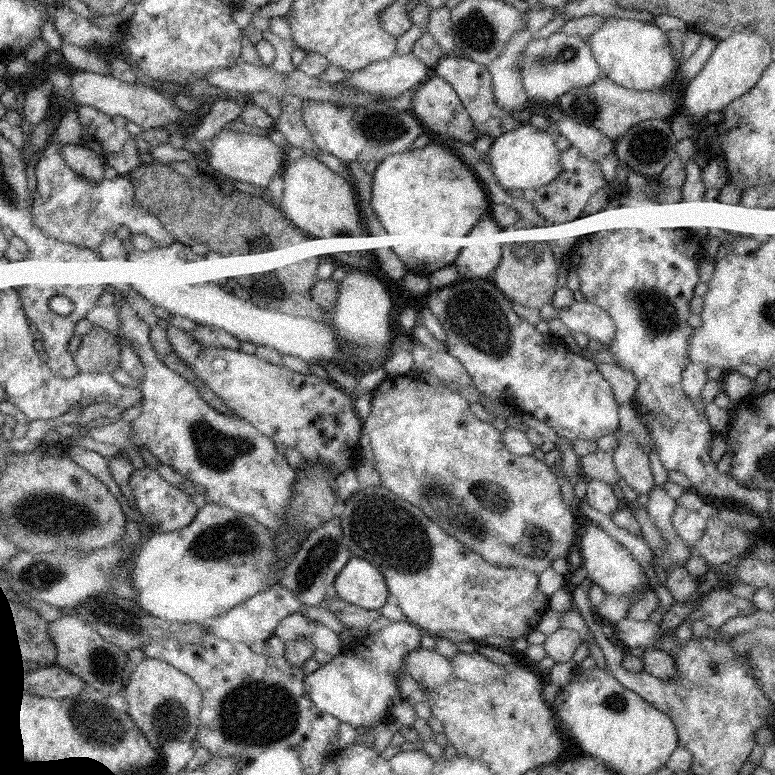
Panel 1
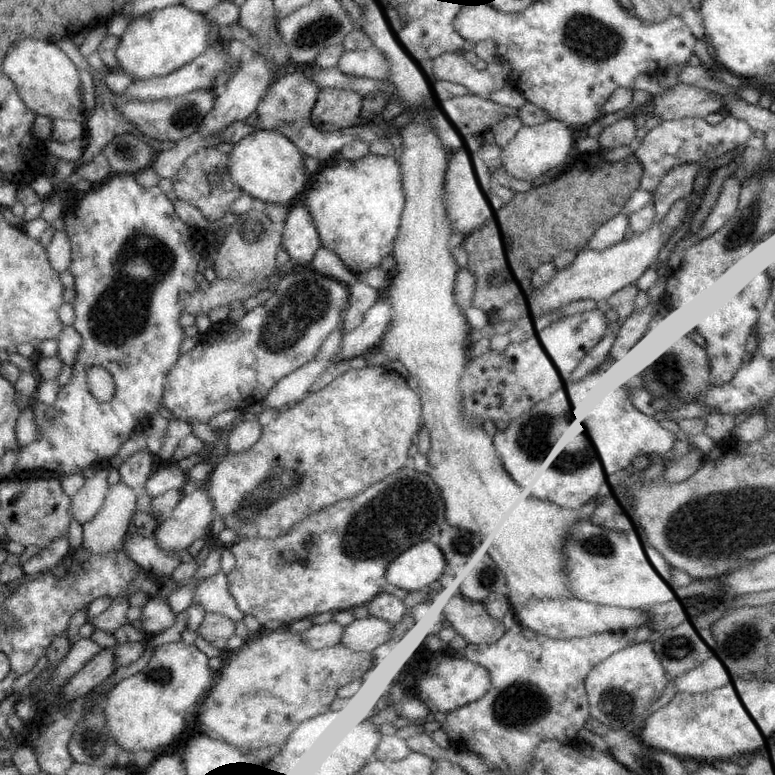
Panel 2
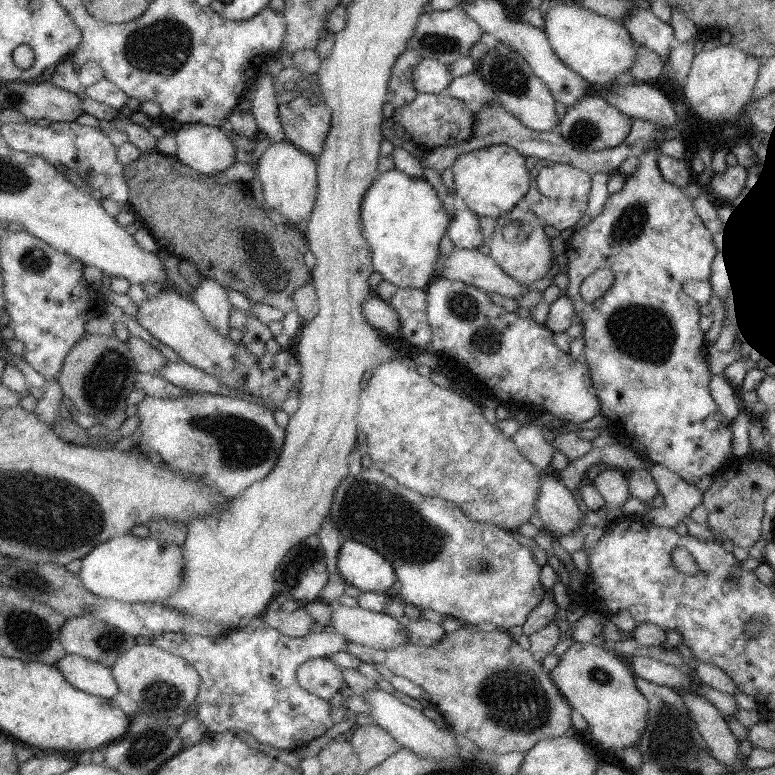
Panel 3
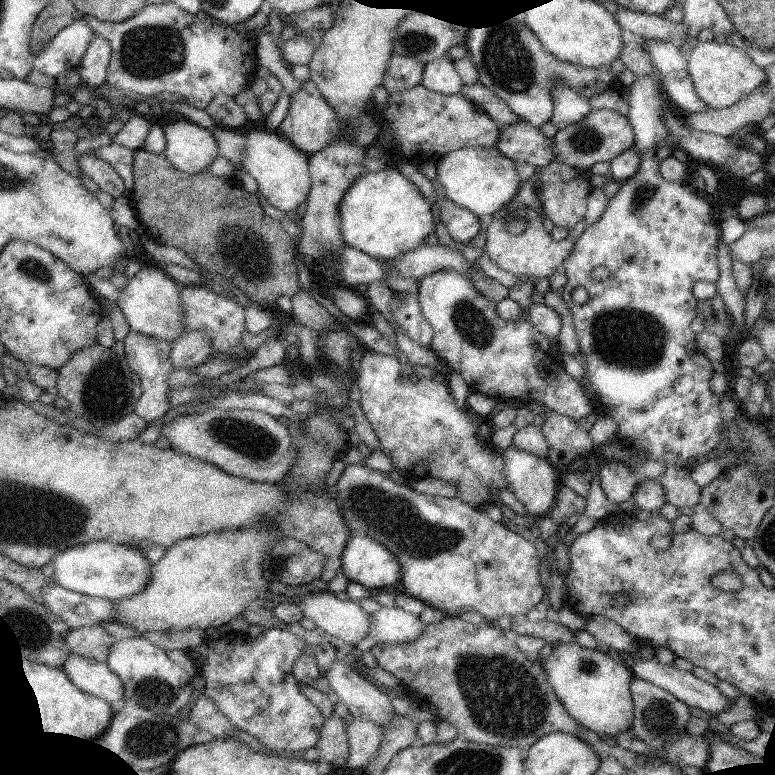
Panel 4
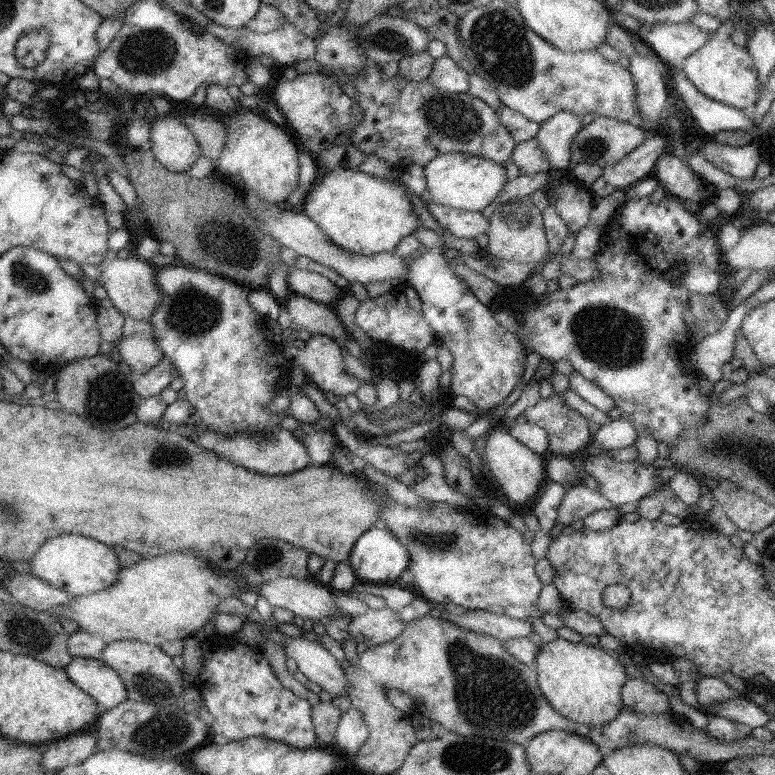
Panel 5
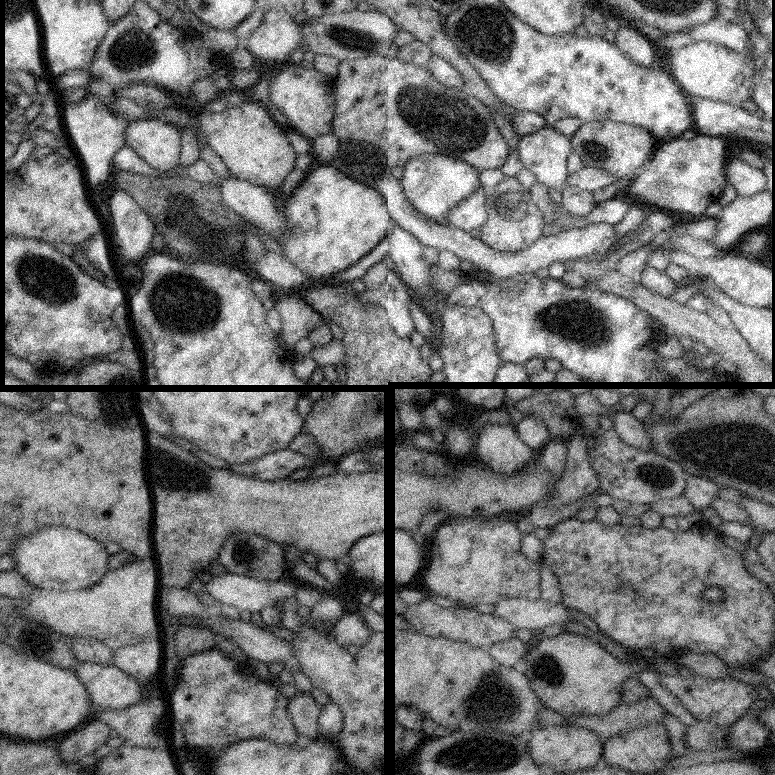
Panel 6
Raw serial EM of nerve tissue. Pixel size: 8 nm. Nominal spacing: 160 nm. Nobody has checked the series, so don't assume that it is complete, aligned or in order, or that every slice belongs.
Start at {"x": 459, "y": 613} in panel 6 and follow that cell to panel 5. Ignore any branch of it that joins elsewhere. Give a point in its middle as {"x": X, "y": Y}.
{"x": 502, "y": 627}

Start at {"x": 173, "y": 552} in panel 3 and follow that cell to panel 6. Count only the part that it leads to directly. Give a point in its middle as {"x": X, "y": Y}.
{"x": 56, "y": 559}

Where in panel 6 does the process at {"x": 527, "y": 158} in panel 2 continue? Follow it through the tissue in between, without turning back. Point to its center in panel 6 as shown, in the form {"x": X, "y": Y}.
{"x": 158, "y": 142}

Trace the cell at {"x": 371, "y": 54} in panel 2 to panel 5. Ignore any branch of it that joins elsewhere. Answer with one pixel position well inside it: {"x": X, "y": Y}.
{"x": 446, "y": 75}

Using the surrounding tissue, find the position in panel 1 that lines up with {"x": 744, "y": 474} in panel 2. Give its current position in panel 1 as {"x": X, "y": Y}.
{"x": 36, "y": 467}

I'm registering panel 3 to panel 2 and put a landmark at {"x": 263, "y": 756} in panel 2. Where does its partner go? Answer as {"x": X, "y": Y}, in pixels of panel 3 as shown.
{"x": 506, "y": 763}

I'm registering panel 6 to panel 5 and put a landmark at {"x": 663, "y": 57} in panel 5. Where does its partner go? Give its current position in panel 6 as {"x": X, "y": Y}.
{"x": 657, "y": 52}

